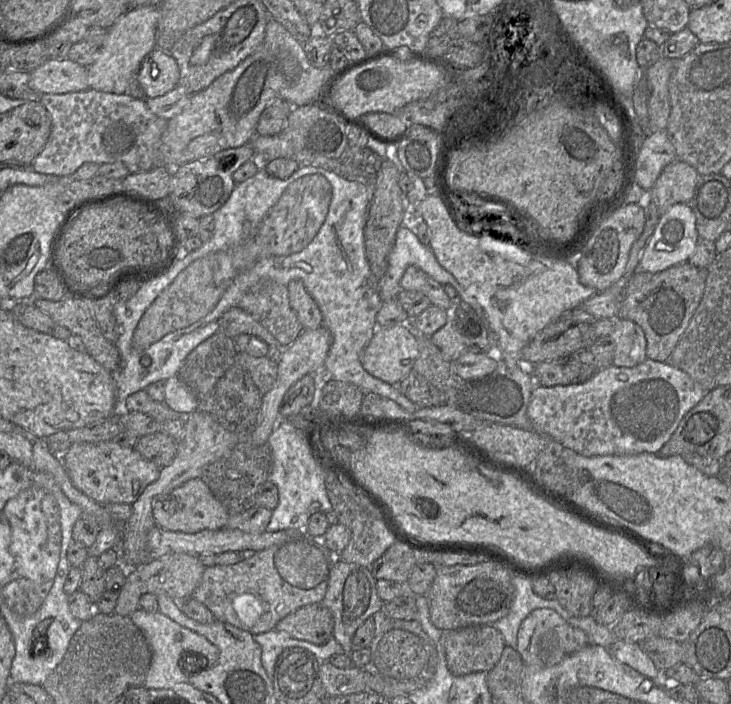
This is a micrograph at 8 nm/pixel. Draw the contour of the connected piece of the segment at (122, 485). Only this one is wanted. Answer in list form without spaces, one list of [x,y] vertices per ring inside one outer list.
[[[114,441],[75,443],[61,458],[73,485],[102,505],[133,504],[160,475],[160,468],[145,459],[135,448],[123,447]]]

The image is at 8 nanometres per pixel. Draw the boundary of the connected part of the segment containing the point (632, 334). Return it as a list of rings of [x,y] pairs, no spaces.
[[[620,319],[610,335],[615,343],[613,365],[634,367],[647,359],[647,341],[642,328],[628,319]]]

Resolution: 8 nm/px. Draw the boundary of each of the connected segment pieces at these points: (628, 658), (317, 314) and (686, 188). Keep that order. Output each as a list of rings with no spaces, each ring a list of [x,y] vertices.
[[[615,638],[615,642],[608,649],[619,662],[653,681],[658,681],[658,669],[638,643],[617,641]]]
[[[292,280],[287,285],[289,301],[296,312],[303,329],[316,329],[323,325],[323,316],[317,303],[307,292],[300,280]]]
[[[679,159],[663,169],[656,183],[648,190],[660,217],[676,203],[689,204],[694,196],[699,176],[694,167]]]

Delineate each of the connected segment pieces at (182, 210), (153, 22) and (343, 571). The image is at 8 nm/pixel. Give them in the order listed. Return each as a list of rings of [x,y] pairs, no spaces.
[[[250,143],[238,148],[223,150],[209,158],[195,160],[172,170],[170,197],[176,208],[176,215],[186,214],[200,219],[212,215],[229,199],[236,186],[233,175],[247,161],[255,157]]]
[[[158,6],[129,8],[108,29],[104,43],[98,48],[94,62],[87,68],[89,89],[124,95],[130,82],[136,78],[142,61],[156,48]]]
[[[338,559],[330,572],[327,591],[322,603],[331,611],[334,618],[333,637],[348,657],[353,651],[352,638],[356,630],[383,607],[383,602],[377,592],[376,581],[370,568]]]

